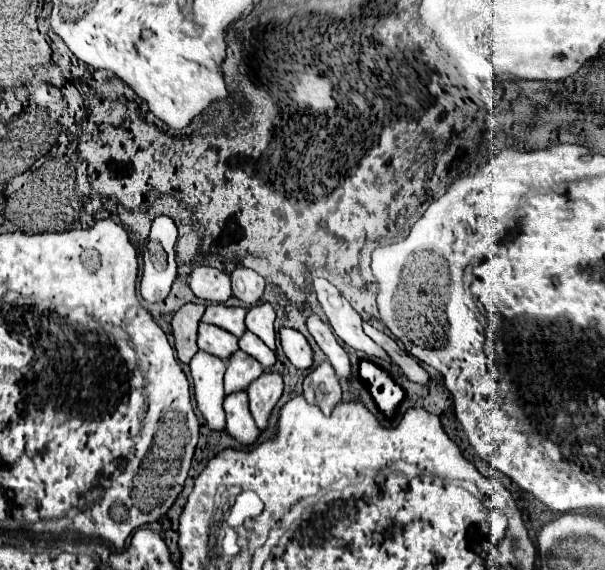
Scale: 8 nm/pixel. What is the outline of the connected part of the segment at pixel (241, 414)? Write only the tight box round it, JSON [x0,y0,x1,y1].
[224,392,260,446]

